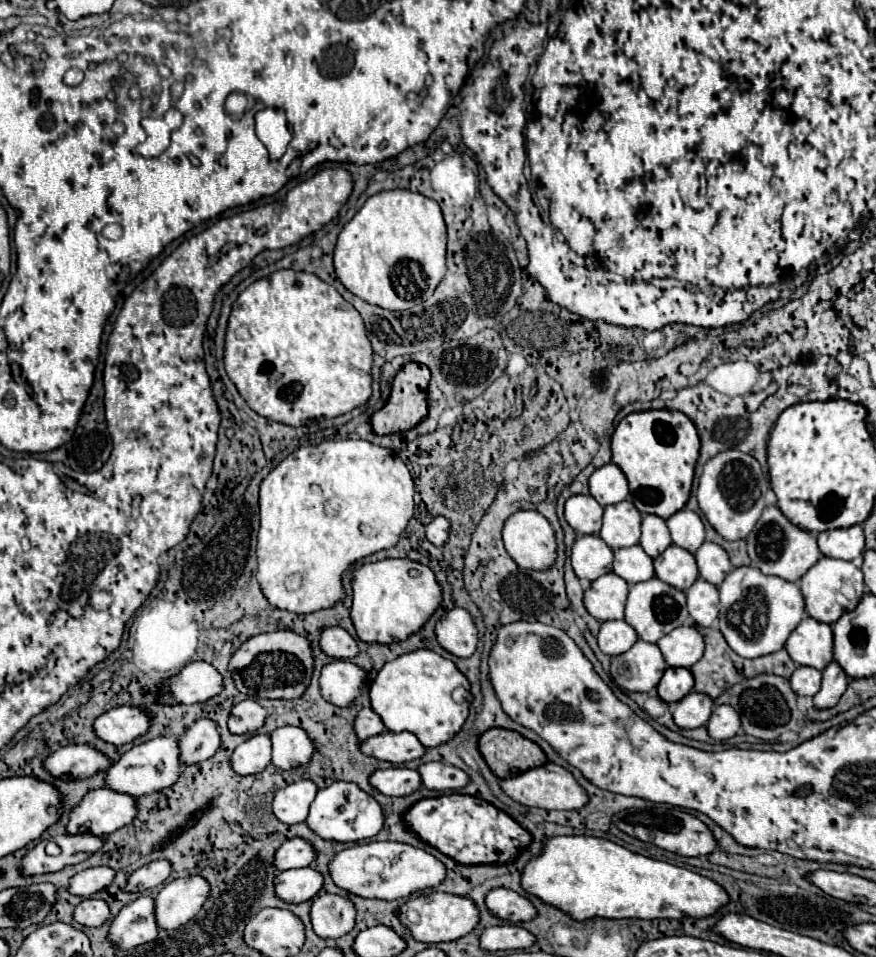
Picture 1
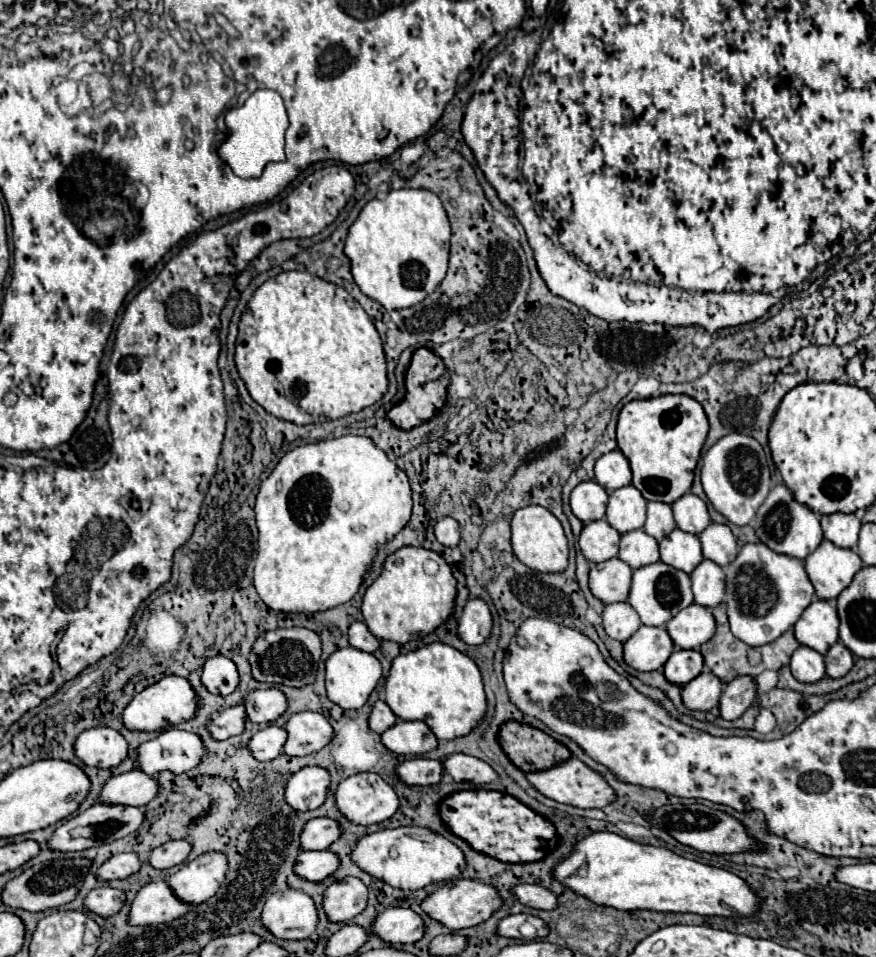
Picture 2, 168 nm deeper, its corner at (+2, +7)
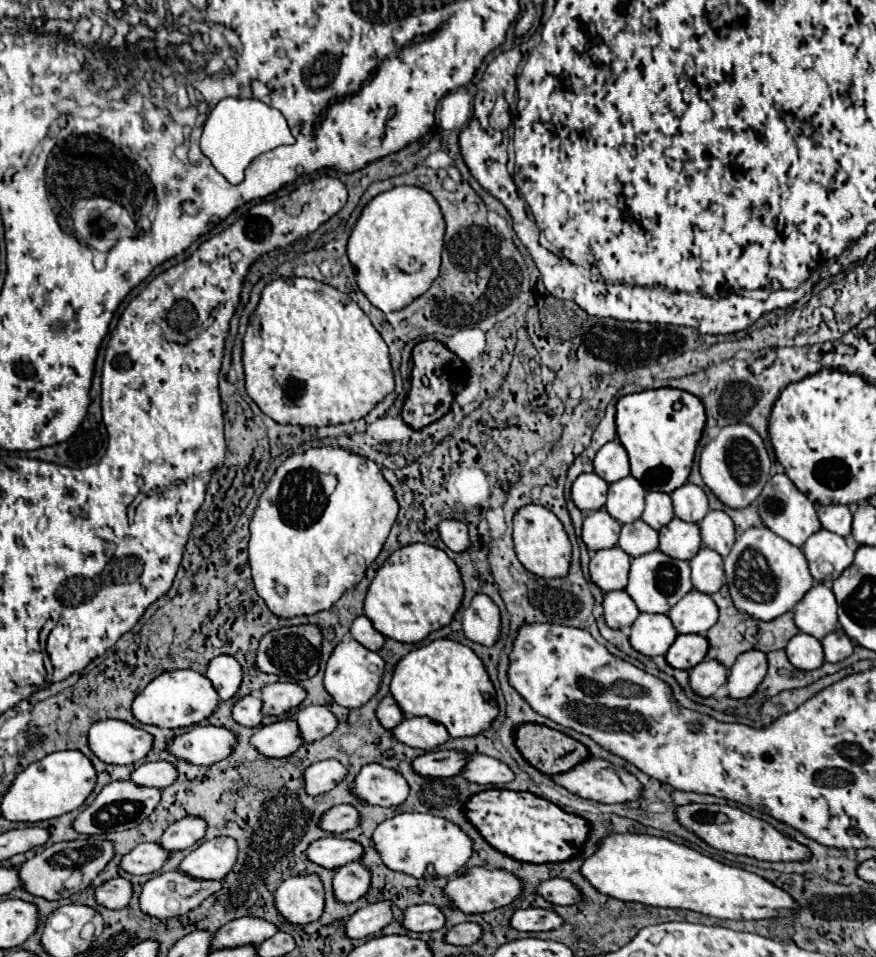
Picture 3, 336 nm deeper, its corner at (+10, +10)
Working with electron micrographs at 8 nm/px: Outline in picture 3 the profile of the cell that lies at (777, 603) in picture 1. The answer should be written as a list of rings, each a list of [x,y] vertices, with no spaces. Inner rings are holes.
[[[764,525],[750,527],[736,539],[732,551],[724,559],[724,569],[726,585],[734,605],[762,621],[772,621],[794,609],[794,605],[814,585],[814,577],[810,575],[804,551],[784,541]]]

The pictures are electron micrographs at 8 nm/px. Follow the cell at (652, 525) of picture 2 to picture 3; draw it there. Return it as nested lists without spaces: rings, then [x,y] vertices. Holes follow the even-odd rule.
[[[648,493],[646,495],[646,509],[642,513],[642,519],[650,527],[660,529],[668,525],[672,517],[674,517],[674,507],[672,507],[672,499],[668,493]]]

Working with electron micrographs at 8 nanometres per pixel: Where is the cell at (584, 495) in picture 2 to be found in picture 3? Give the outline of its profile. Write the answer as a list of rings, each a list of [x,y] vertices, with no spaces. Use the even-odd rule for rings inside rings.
[[[582,473],[572,485],[572,501],[580,511],[594,511],[604,507],[608,483],[596,473]]]

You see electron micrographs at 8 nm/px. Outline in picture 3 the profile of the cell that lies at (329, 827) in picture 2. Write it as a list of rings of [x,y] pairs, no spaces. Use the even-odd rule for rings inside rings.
[[[336,805],[326,815],[322,815],[320,827],[328,833],[344,833],[360,825],[360,813],[354,805]]]

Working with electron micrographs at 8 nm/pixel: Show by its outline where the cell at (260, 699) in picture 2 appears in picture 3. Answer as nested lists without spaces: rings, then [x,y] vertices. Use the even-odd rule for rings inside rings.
[[[272,683],[262,689],[264,715],[284,715],[306,699],[306,689],[298,683]]]

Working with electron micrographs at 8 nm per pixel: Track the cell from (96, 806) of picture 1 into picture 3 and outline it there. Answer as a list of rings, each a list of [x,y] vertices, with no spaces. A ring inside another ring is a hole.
[[[156,761],[156,763],[142,763],[134,773],[132,781],[138,785],[148,785],[148,787],[158,787],[164,789],[176,781],[178,773],[176,767],[170,761]]]

